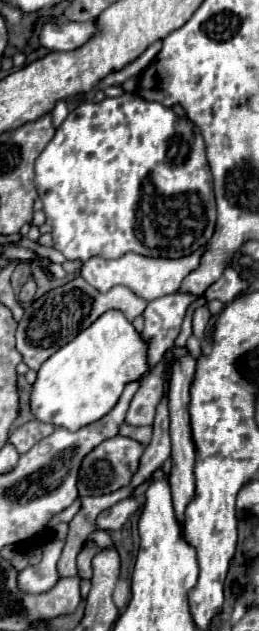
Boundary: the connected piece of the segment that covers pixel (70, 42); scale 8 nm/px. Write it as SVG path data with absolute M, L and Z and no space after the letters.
M97 19L85 23L47 23L39 35L41 45L51 51L73 51L83 47L97 31Z

